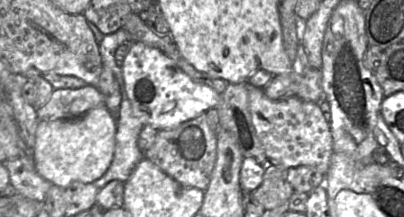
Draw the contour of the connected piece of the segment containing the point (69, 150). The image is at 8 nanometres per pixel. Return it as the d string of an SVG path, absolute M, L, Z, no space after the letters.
M101 105L79 118L39 121L31 158L41 177L65 189L76 181L93 183L101 178L112 163L115 144L116 120L107 106Z

